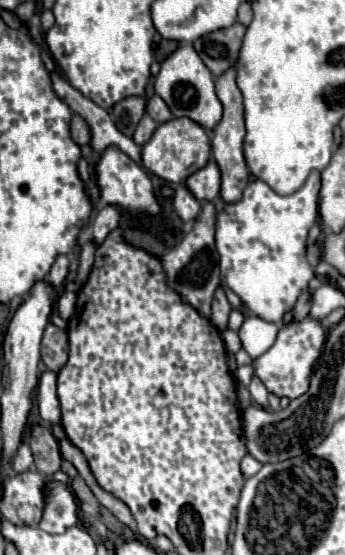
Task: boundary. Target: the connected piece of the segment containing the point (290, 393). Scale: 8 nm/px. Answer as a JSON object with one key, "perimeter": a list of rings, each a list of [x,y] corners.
{"perimeter":[[[307,316],[299,322],[293,320],[289,324],[283,324],[277,332],[275,344],[265,354],[261,354],[259,358],[253,360],[255,376],[277,398],[295,400],[295,398],[303,396],[303,392],[307,392],[307,388],[309,388],[311,372],[323,352],[325,340],[327,340],[327,328],[321,324],[321,320],[315,320],[313,316]]]}

